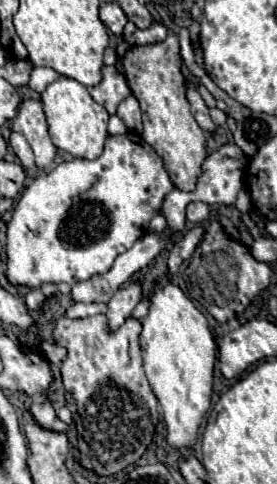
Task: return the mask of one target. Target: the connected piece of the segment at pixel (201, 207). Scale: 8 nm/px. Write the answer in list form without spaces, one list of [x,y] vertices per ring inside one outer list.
[[[189,203],[187,205],[187,221],[197,225],[197,223],[203,223],[205,219],[209,217],[209,209],[205,203]]]

